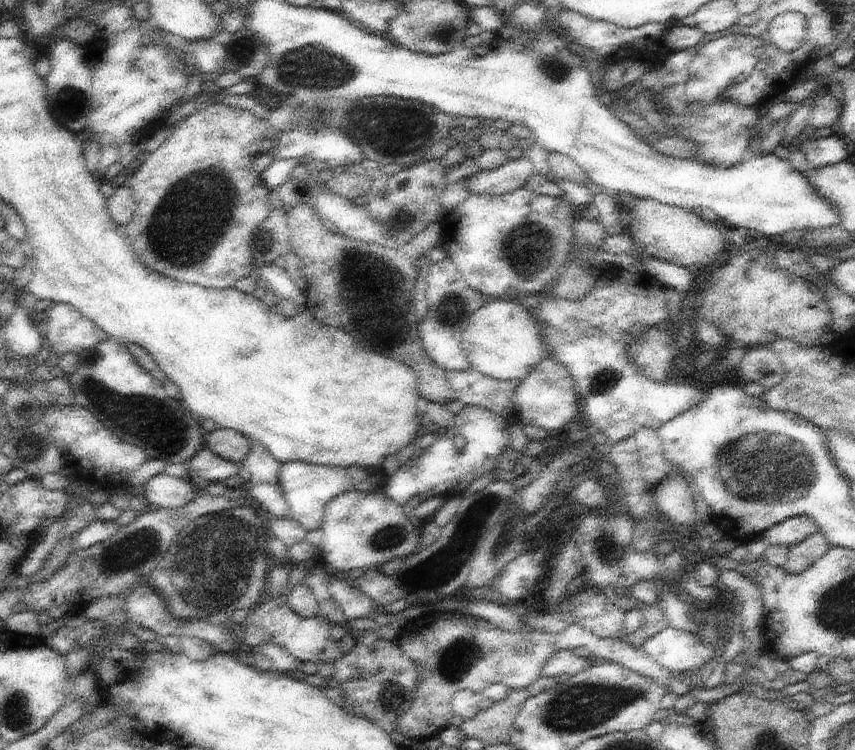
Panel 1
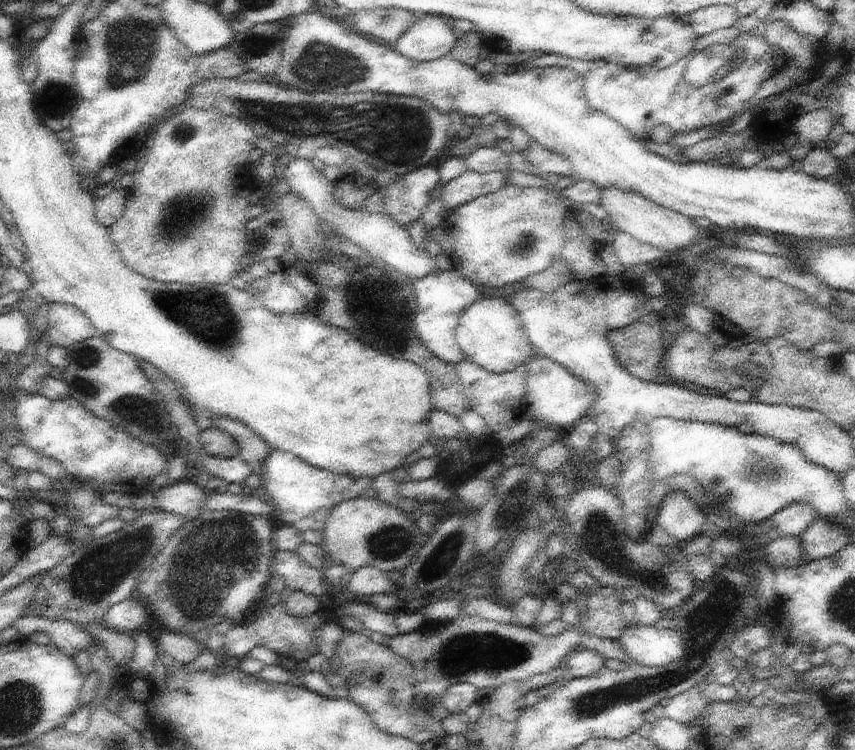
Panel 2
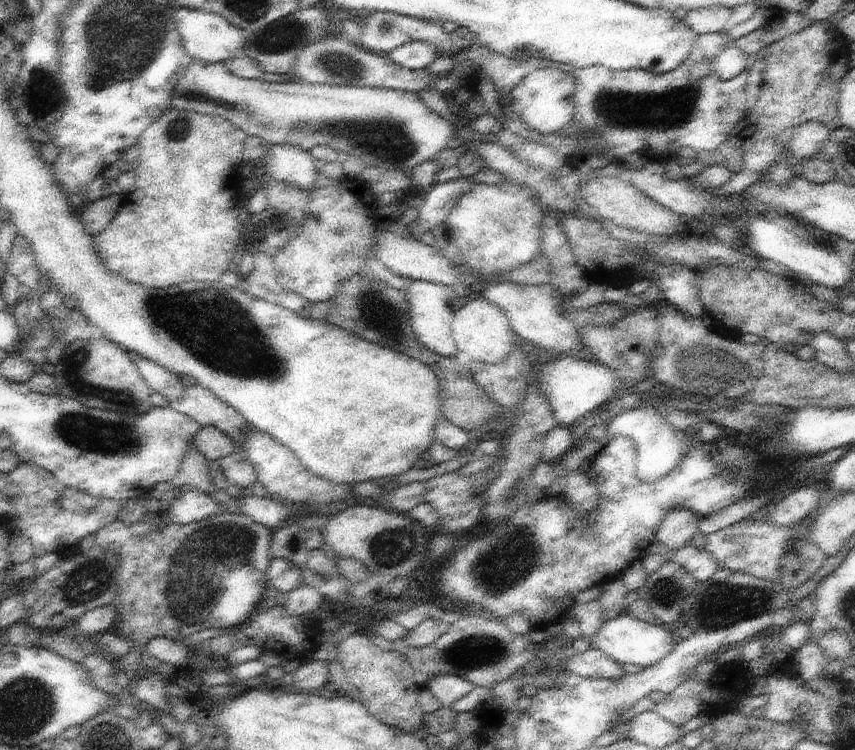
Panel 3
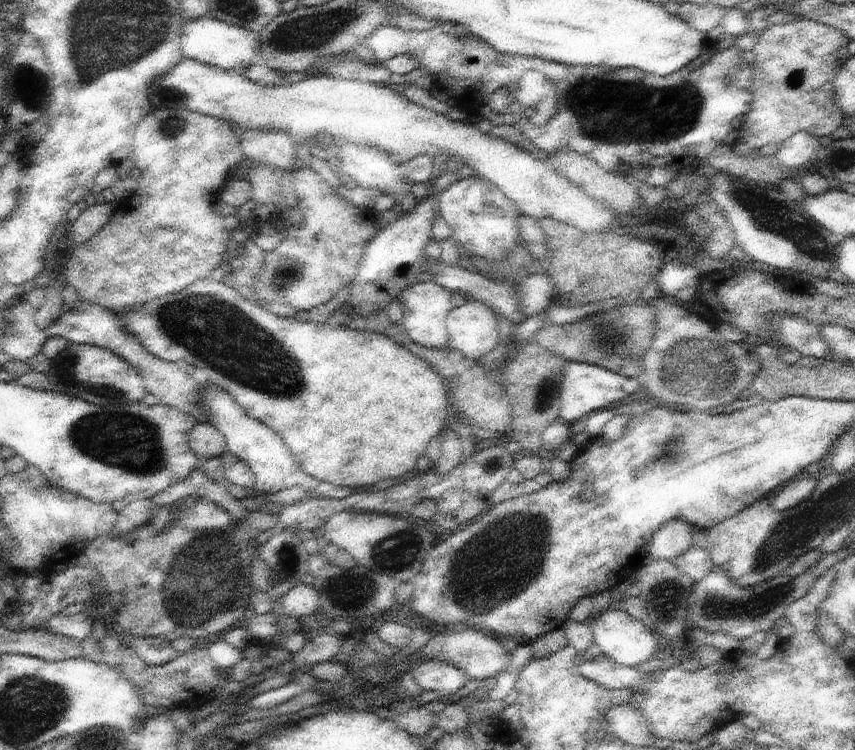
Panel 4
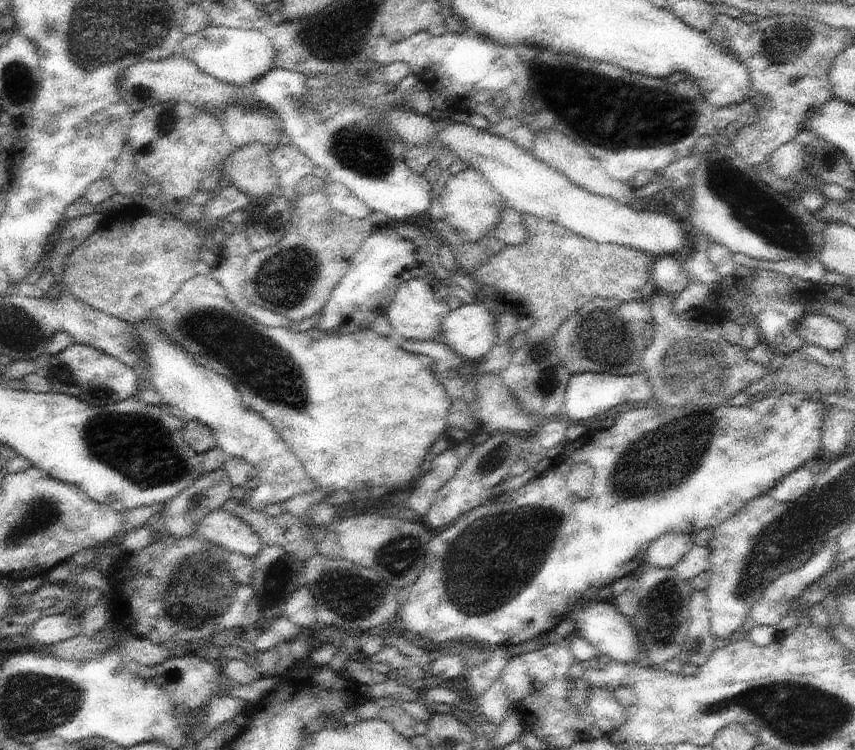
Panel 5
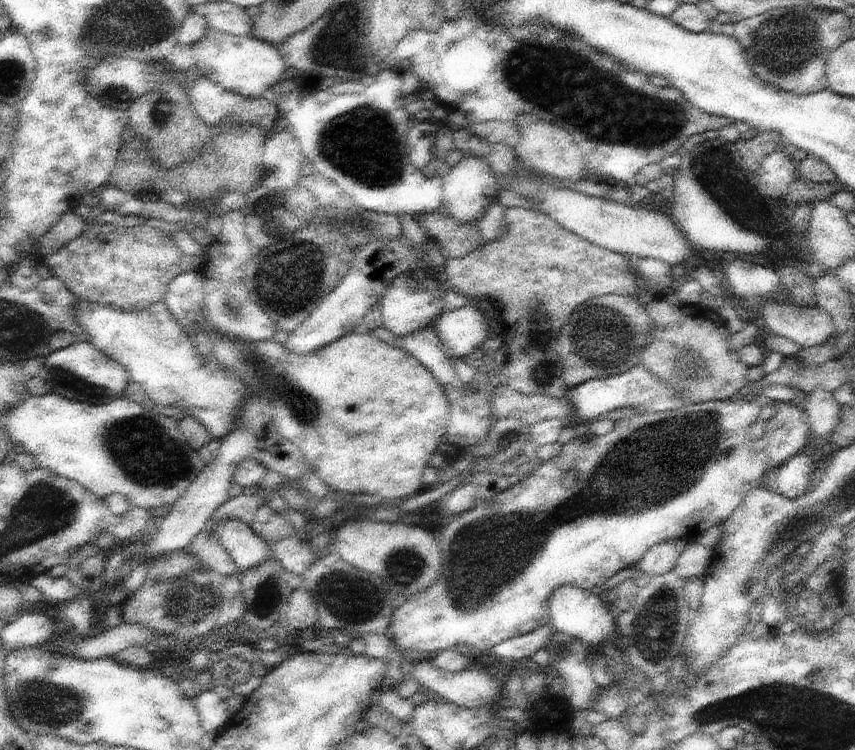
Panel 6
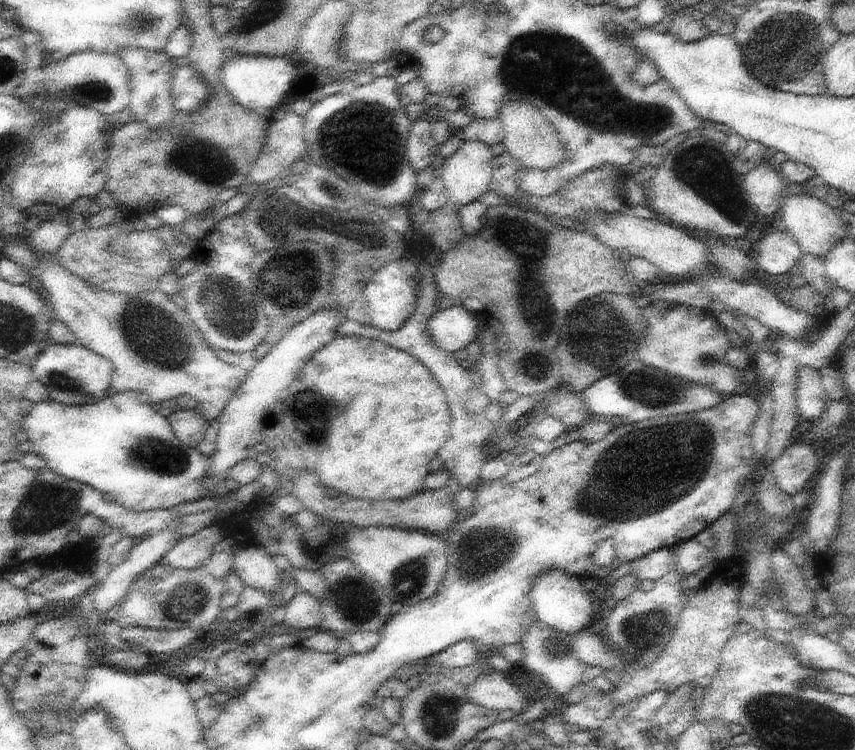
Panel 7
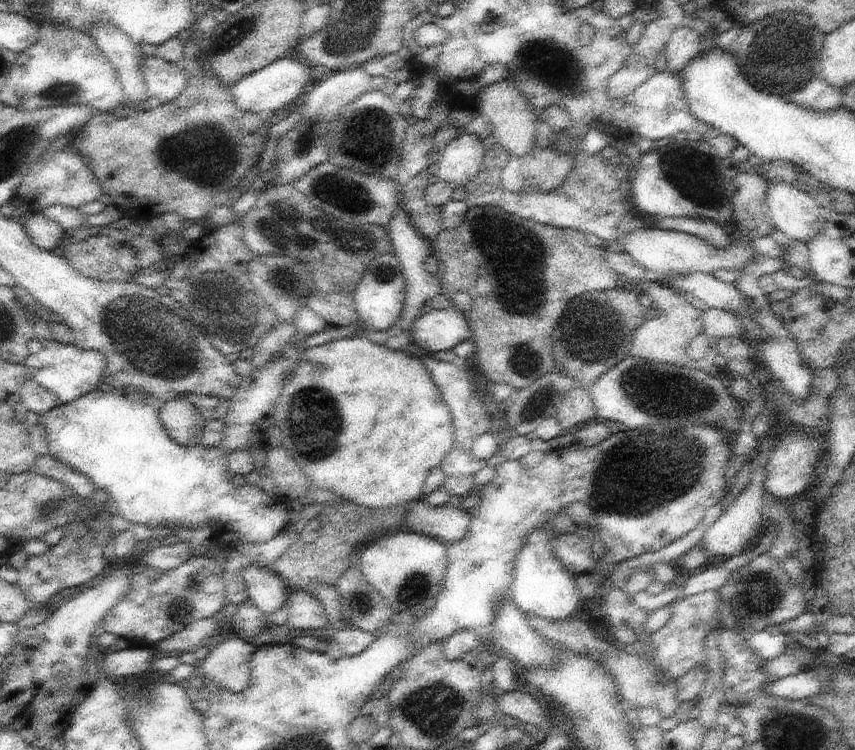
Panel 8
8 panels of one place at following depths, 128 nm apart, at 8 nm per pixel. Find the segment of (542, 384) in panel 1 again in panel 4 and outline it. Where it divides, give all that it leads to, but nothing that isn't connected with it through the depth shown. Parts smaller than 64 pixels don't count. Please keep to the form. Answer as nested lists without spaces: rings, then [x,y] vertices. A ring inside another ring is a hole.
[[[566,361],[559,388],[561,400],[560,418],[571,424],[586,415],[609,408],[622,399],[628,399],[638,388],[643,388],[641,379],[625,377],[607,368],[587,362]],[[638,380],[638,382],[636,382]]]

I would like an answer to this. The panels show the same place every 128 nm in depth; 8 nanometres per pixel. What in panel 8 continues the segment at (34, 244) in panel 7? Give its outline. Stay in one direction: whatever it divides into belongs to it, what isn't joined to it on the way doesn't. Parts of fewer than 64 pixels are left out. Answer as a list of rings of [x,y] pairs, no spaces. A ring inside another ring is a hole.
[[[28,210],[23,222],[32,242],[42,250],[53,251],[65,239],[66,230],[37,210],[34,213]]]

